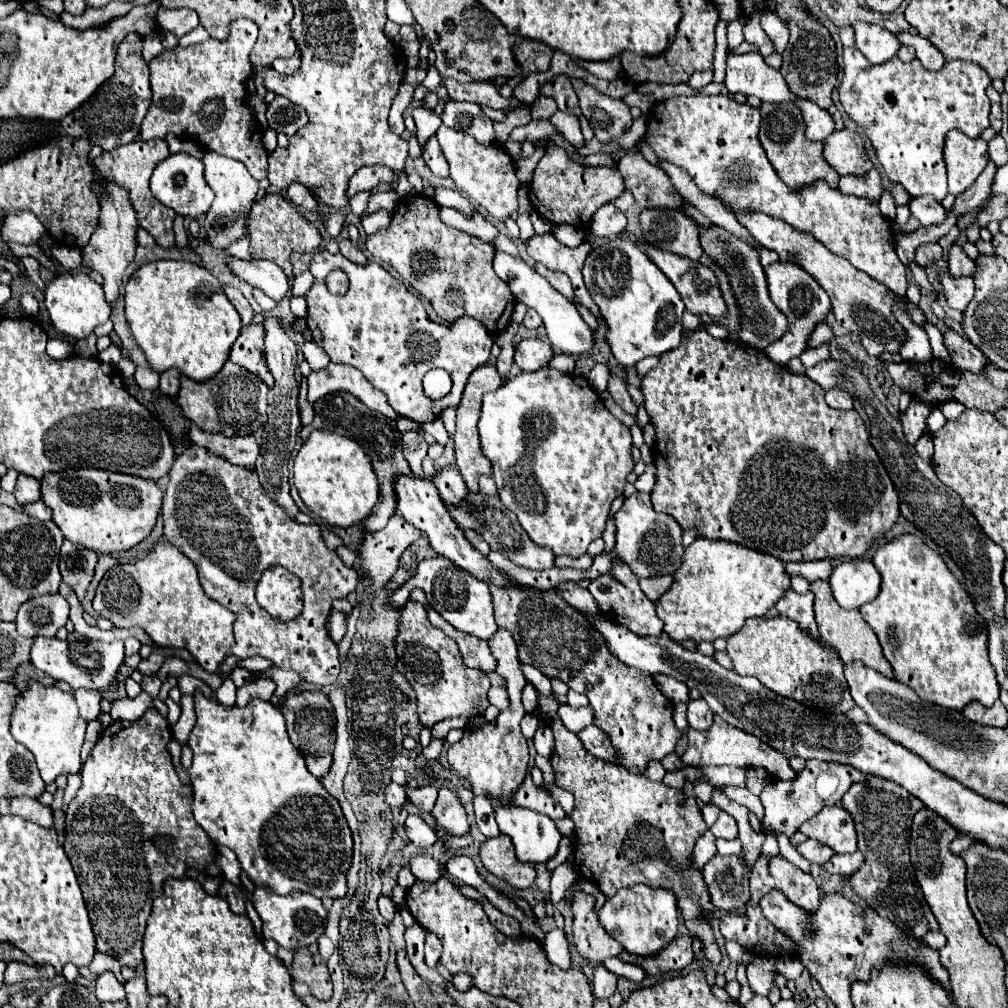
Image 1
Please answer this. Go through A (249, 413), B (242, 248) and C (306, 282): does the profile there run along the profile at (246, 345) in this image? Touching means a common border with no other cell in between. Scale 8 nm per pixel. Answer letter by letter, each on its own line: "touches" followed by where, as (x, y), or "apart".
A: touches (251, 373)
B: apart
C: apart

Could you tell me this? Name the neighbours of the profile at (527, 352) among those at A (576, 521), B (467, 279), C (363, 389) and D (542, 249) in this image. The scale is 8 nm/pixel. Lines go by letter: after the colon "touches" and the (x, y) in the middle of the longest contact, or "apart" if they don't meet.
A: touches (535, 369)
B: apart
C: apart
D: apart

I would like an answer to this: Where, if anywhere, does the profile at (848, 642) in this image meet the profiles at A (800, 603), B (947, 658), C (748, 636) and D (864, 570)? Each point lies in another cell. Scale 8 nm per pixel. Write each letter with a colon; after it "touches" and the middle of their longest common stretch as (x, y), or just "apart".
A: touches (814, 614)
B: touches (878, 641)
C: touches (832, 647)
D: touches (836, 600)

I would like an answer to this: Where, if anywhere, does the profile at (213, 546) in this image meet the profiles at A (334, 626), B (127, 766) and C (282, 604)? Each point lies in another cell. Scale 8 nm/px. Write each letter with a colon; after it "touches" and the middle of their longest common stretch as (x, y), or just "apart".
A: touches (326, 629)
B: apart
C: touches (300, 589)

